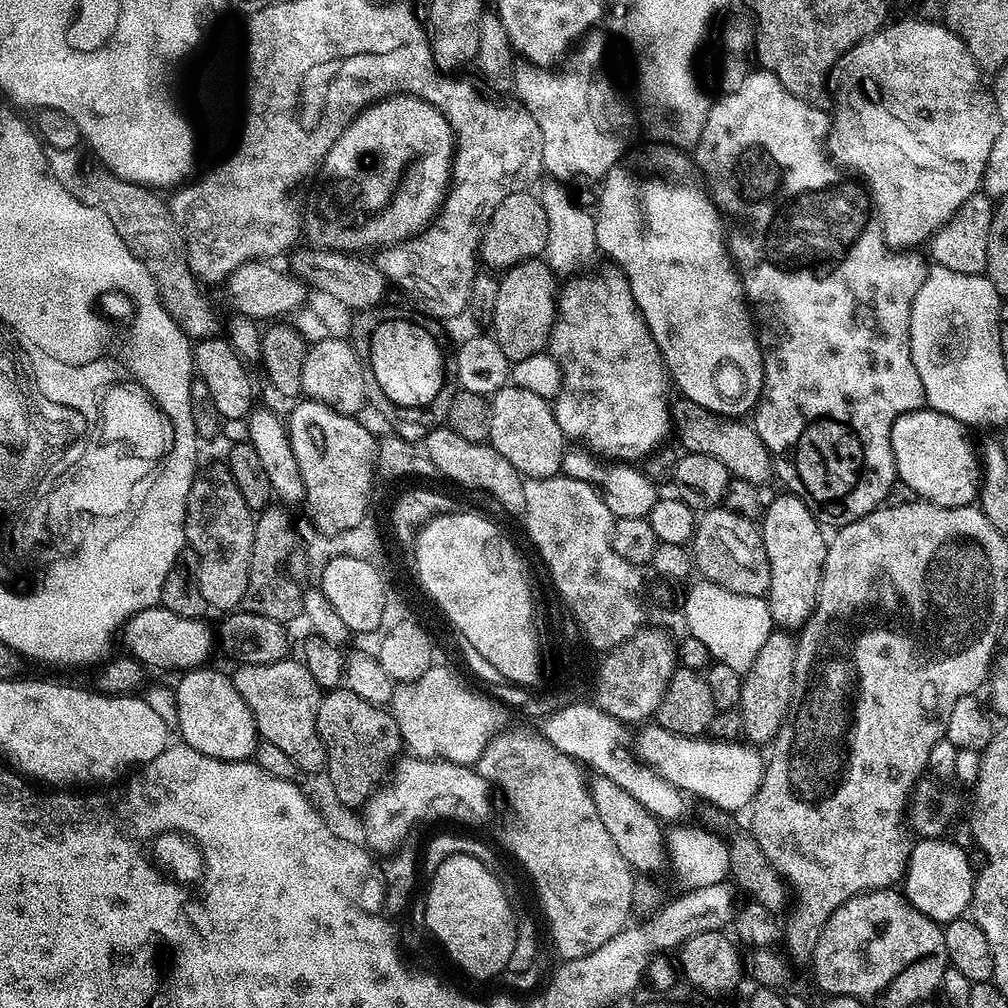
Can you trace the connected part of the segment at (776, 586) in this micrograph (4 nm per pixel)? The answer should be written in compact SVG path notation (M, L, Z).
M783 495L774 497L769 504L767 501L762 512L764 524L759 525L766 558L770 562L770 586L766 599L772 623L777 629L799 630L816 605L828 540L825 529L812 517L803 502L794 495Z

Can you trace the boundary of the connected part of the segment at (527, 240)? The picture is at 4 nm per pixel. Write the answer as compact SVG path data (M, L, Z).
M525 190L510 194L505 198L498 210L490 218L488 228L480 243L479 259L484 260L489 269L507 270L523 260L535 260L543 257L544 247L548 244L548 219L546 210L542 210L542 202L535 191Z

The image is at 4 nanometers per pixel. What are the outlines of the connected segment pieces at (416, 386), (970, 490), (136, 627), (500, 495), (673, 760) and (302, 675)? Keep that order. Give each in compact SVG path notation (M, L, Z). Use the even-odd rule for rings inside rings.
M411 318L382 322L373 334L366 360L386 398L398 406L428 407L446 381L444 360L435 338Z
M927 406L918 409L917 412L907 412L899 416L890 434L899 483L910 486L910 490L914 490L921 501L937 504L943 508L969 507L977 499L982 474L978 452L974 444L972 448L971 442L968 441L968 432L969 429L954 418L941 412L933 412Z
M163 606L147 608L138 614L134 614L122 629L122 637L124 636L123 651L127 655L136 659L137 662L144 665L145 669L152 668L180 668L179 670L191 670L201 667L205 663L204 660L208 656L208 651L214 648L214 632L204 625L203 619L191 620L190 618L182 618L178 614L174 614L174 610L166 610Z
M447 426L433 428L422 443L422 452L434 462L441 477L453 480L464 488L477 488L488 496L493 496L510 515L516 518L523 517L526 510L526 490L524 489L525 477L521 476L498 450L494 450L491 444L485 442L466 442L459 434Z
M659 726L653 729L650 762L660 776L689 797L697 796L724 812L736 812L751 805L760 789L766 763L765 757L760 757L759 747L748 742L740 744L739 739L679 736Z
M283 658L268 665L241 664L231 673L232 684L242 694L256 723L260 740L274 742L290 758L301 773L316 772L325 767L324 743L318 734L318 706L322 689L310 670L299 659Z

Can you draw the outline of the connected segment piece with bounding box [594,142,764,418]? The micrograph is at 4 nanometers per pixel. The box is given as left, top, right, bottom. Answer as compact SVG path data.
M659 142L649 143L649 148L641 152L629 151L623 160L616 163L602 178L600 188L600 201L594 207L596 218L596 247L604 252L617 264L619 275L628 280L630 290L634 294L634 302L638 306L640 316L645 322L658 350L664 359L665 369L671 383L680 387L679 395L690 402L698 402L708 412L729 418L744 418L755 409L756 401L760 399L760 391L764 385L764 354L760 351L760 342L754 331L754 317L750 305L744 294L744 284L740 274L736 271L732 253L726 243L726 228L722 217L716 210L712 197L708 195L703 183L698 179L694 160L687 151L671 147Z

